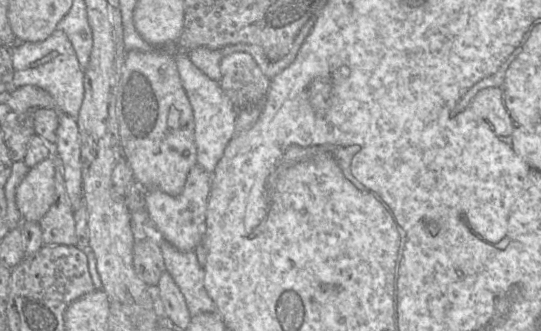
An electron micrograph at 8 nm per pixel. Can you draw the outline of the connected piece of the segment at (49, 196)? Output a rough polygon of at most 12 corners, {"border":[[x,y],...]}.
{"border":[[55,159],[16,188],[23,221],[39,222],[54,198]]}

